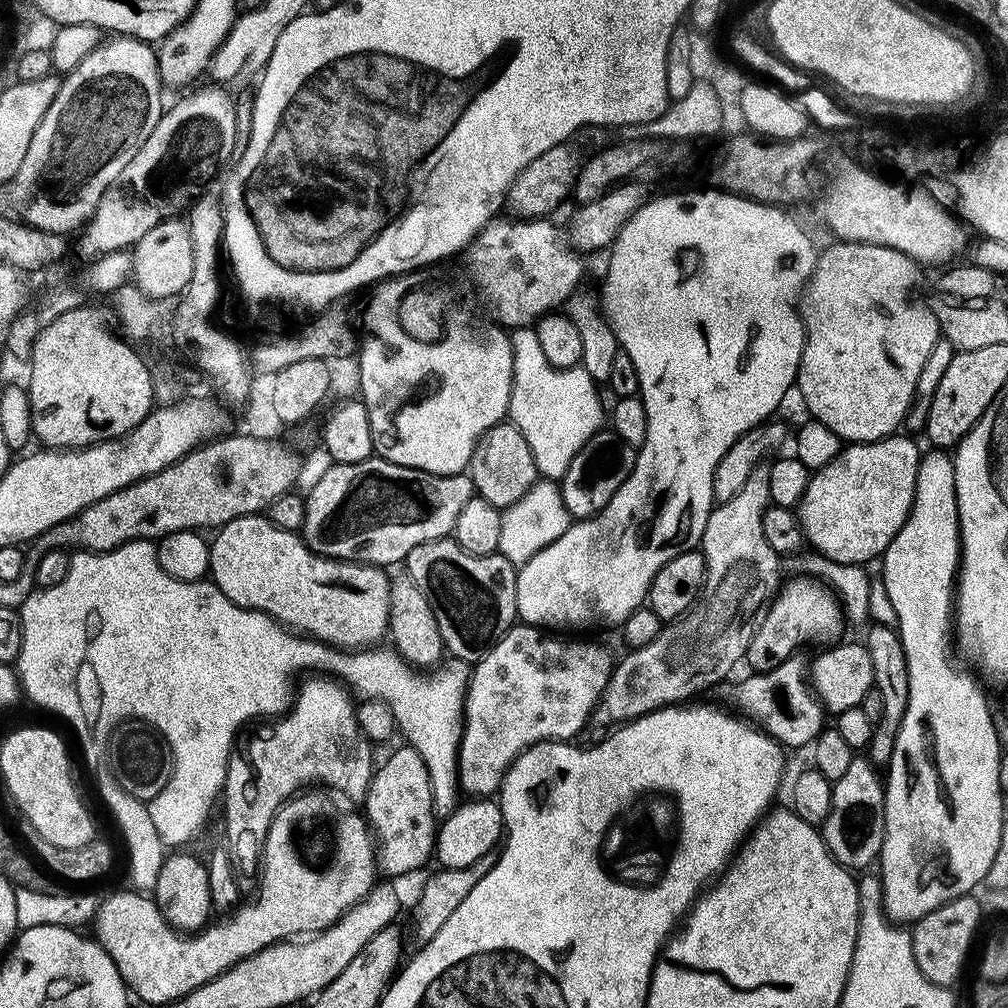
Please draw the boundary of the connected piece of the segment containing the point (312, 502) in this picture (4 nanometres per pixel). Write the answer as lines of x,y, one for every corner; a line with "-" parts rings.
373,458
353,464
333,463
316,480
316,485
306,492
304,505
306,518
302,539
319,556
335,560
359,560
361,564
389,566
407,561
414,546
431,540
442,540
453,535
462,506
474,495
472,481
467,475
439,476
410,466
398,466
389,460

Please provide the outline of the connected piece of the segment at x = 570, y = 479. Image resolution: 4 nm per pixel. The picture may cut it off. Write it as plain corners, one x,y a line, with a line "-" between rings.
611,430
595,432
586,442
586,446
582,446
578,454
574,454
570,466
566,466
566,474
558,481
569,517
576,520
587,520
588,517
601,512
606,502
614,498
618,486
626,482
630,470
634,470
636,453
637,449
622,442
622,438
618,438
616,432

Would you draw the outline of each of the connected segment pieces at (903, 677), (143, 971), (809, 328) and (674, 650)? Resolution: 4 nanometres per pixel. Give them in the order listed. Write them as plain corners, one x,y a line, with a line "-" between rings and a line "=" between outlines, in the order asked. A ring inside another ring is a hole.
871,623
864,638
867,653
870,654
871,666
874,669
873,687
879,692
882,700
882,718
873,729
871,742
866,749
867,757
876,767
885,767
893,756
897,730
900,729
909,701
909,671
906,670
905,650
901,644
899,631
895,627
=
320,786
313,787
311,790
301,791
294,796
289,796
288,799
285,800
284,805
276,811
274,822
270,824
270,830
264,839
262,867
258,872
258,877
260,876
260,889
257,890
256,897
254,897
249,904
241,903
231,914
225,915
228,916
225,920
220,920
217,924
215,924
215,922
209,923
207,927
195,934
181,934
177,929
173,928
172,925
169,924
167,918
160,913
160,908
156,905
155,899
153,899
151,895
143,896
140,892
116,892
113,896
106,897
105,900
101,899
94,917
94,925
96,924
94,939
96,943
104,947
106,954
110,954
110,958
114,962
118,974
124,979
129,993
131,993
135,999
137,996
138,999
145,1000
148,1004
167,1006
170,1002
174,1002
178,998
190,994
190,990
194,990
198,986
210,982
218,974
222,974
226,971
227,968
233,968
239,960
245,960
248,956
252,956
258,950
262,950
266,946
289,938
300,938
305,934
315,934
321,932
323,928
329,928
337,918
342,914
346,914
346,910
350,910
350,906
357,904
378,880
374,837
368,827
367,819
365,819
357,809
356,813
352,808
343,808
335,799
339,800
331,791
325,790
=
846,240
843,242
832,242
828,249
821,251
816,258
816,269
812,271
812,278
808,282
806,289
806,335
804,338
804,349
802,350
802,358
800,359
800,365
796,371
796,383
795,387
800,388
800,396
804,399
804,404
808,407
807,415
811,419
822,422
822,426
830,426
830,430
834,430
834,434
838,434
841,441
851,442
854,444
869,444
875,440
885,440
887,436
893,435
903,425
904,415
907,414
908,408
912,405
912,397
916,394
916,387
918,386
918,374
922,374
922,366
926,366
926,358
930,358
930,350
934,350
936,343
942,338
942,316
939,311
936,312
932,309
932,304
928,301
928,296
924,293
924,276
921,265
917,261
913,260
907,252
900,252
897,248
887,248
884,244
867,244
864,240
=
762,462
754,466
754,470
750,470
750,478
746,478
742,490
738,490
734,498
713,507
702,541
704,585
700,587
699,598
683,616
667,621
661,627
658,638
654,638
654,642
646,642
646,646
631,649
627,653
629,656
624,656
621,660
619,657
618,663
613,667
612,677
608,679
606,690
600,695
592,718
588,721
587,731
593,732
593,737
603,738
608,735
610,726
629,724
631,720
642,718
660,708
680,706
699,697
696,696
699,692
714,687
719,680
727,681
732,667
747,657
748,644
754,631
753,625
748,625
748,619
756,611
759,613
782,587
781,557
774,550
774,546
766,542
766,534
762,530
762,514
766,514
771,504
770,463

